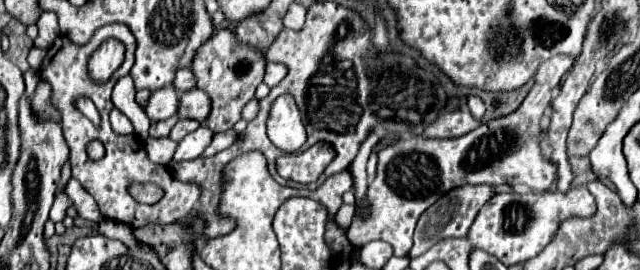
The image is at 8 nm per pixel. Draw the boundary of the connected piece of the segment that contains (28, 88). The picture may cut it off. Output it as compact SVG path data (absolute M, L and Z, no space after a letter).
M29 69L23 74L25 83L25 93L28 97L32 97L40 80L39 74L33 69Z

